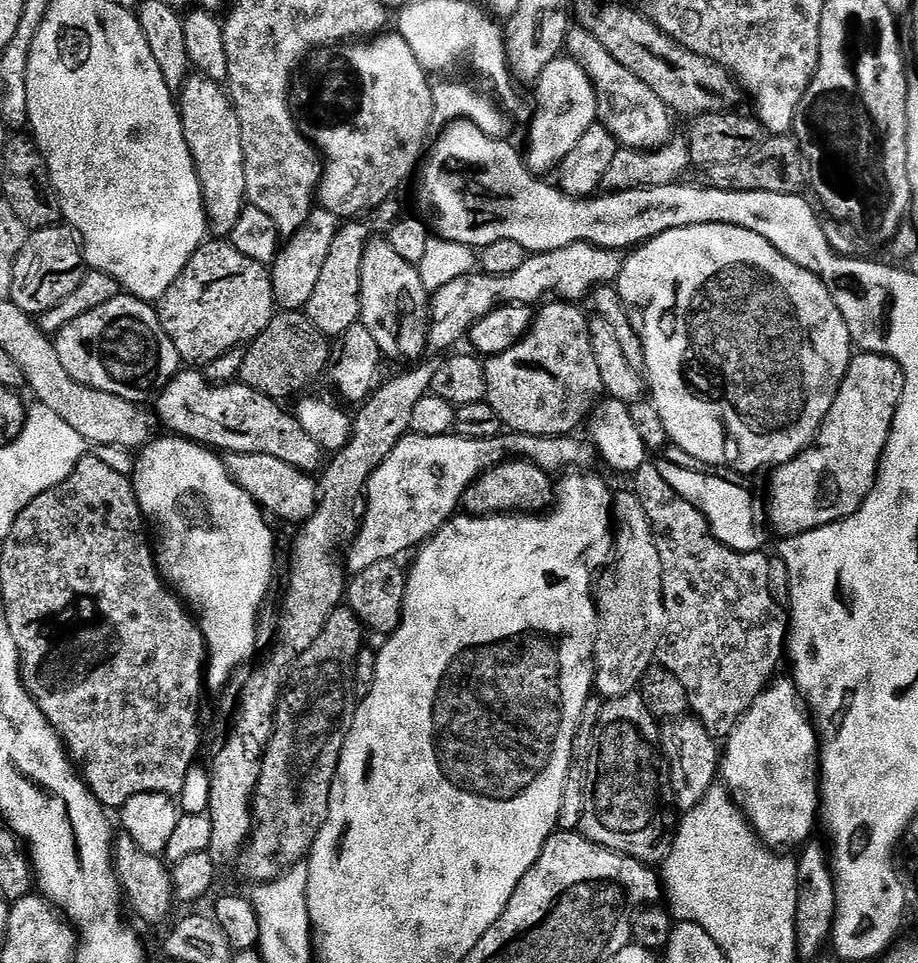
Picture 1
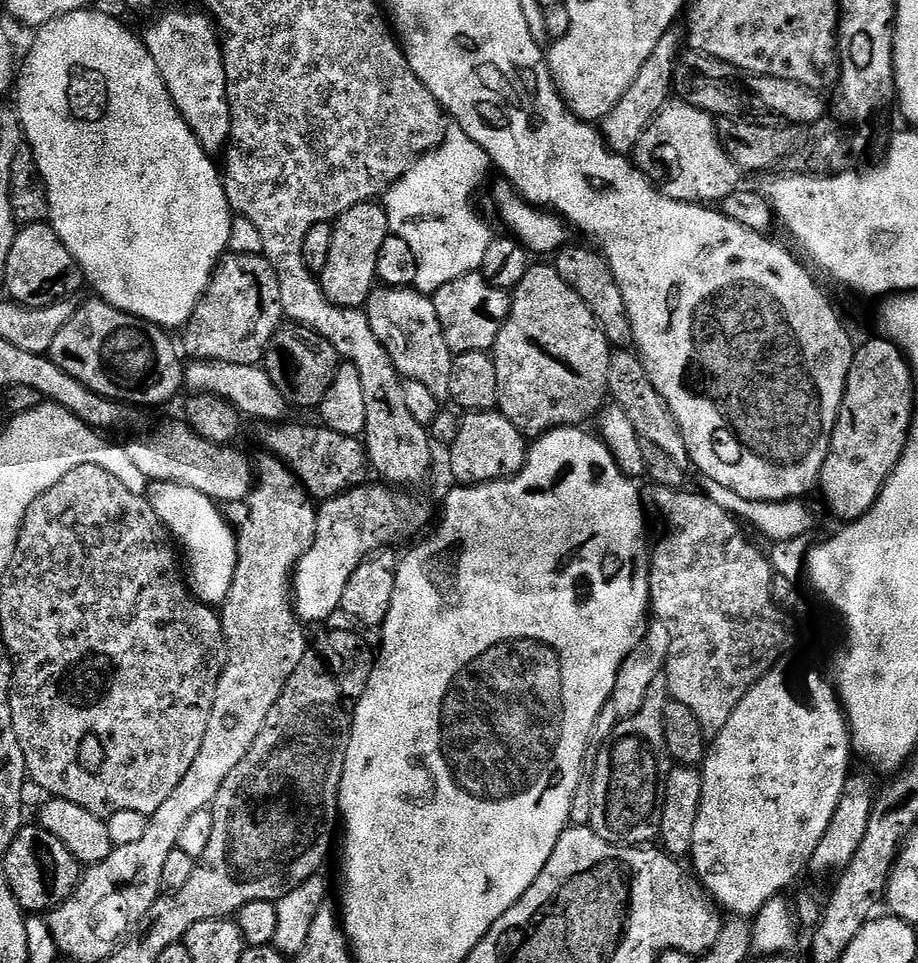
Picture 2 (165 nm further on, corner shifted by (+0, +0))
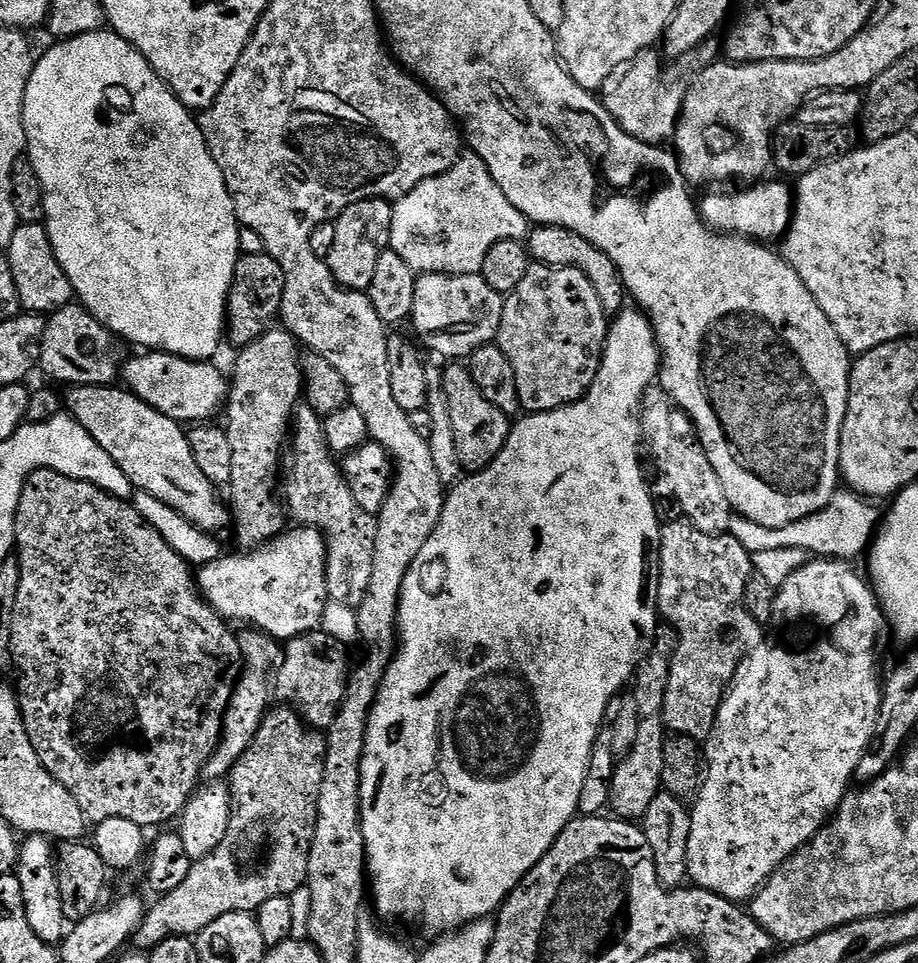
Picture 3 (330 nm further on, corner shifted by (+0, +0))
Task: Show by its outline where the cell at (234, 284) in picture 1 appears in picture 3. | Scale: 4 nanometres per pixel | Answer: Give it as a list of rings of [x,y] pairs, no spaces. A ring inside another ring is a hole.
[[[241,255],[236,264],[232,288],[228,292],[228,311],[226,313],[226,336],[233,340],[236,346],[243,346],[254,342],[269,328],[279,317],[284,293],[284,275],[282,266],[273,256]]]

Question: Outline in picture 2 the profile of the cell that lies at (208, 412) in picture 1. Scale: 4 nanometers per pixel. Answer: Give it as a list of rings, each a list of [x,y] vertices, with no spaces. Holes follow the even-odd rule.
[[[288,423],[269,427],[272,429],[264,436],[264,444],[268,447],[265,449],[295,474],[313,501],[333,500],[336,496],[343,496],[349,488],[365,483],[364,475],[369,475],[370,465],[367,451],[357,437],[338,434],[315,423],[314,425]]]

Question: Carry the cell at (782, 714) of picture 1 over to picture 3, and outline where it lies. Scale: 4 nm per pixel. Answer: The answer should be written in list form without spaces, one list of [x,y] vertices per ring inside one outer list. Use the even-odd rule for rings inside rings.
[[[812,558],[809,559],[809,564],[804,564],[784,585],[779,585],[776,594],[776,616],[782,618],[782,616],[813,616],[816,619],[816,625],[809,630],[808,636],[812,639],[812,644],[804,644],[801,648],[787,648],[784,644],[771,644],[771,642],[765,643],[763,646],[754,649],[747,658],[740,663],[738,670],[734,674],[732,683],[728,686],[728,691],[724,694],[724,700],[720,703],[720,709],[718,710],[718,718],[716,719],[716,725],[712,727],[712,731],[706,740],[706,771],[704,774],[704,789],[700,791],[699,796],[696,797],[694,803],[691,805],[690,811],[692,813],[692,829],[690,830],[690,846],[688,847],[688,880],[697,888],[705,888],[710,890],[714,894],[718,894],[722,898],[733,902],[748,902],[751,901],[752,897],[759,892],[760,887],[776,873],[782,865],[790,859],[793,854],[803,845],[808,844],[817,834],[818,823],[827,822],[832,819],[837,808],[840,807],[840,803],[844,800],[845,796],[850,791],[850,785],[853,783],[856,771],[858,770],[858,762],[862,762],[864,755],[868,753],[868,747],[870,742],[874,738],[876,733],[876,723],[878,722],[878,714],[880,713],[880,707],[882,706],[882,698],[884,697],[884,685],[882,683],[882,672],[880,676],[880,635],[885,631],[889,631],[890,625],[888,623],[887,616],[884,615],[884,609],[880,606],[880,600],[876,597],[876,590],[872,587],[871,583],[863,575],[859,576],[858,573],[852,569],[851,563],[843,560],[830,560],[827,558]]]

